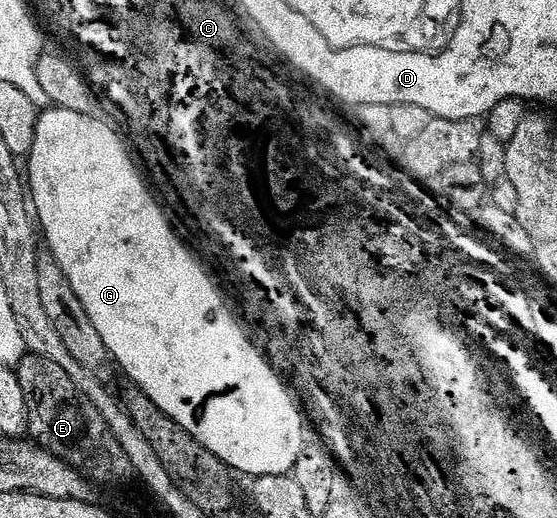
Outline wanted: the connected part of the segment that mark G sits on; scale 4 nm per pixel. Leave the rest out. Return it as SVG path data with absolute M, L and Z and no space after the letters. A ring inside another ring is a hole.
M46 108L40 111L34 146L27 155L27 162L29 162L27 190L31 195L31 206L35 211L35 218L39 223L44 245L45 242L49 245L46 246L48 253L53 254L59 268L63 270L67 280L70 281L71 288L82 302L87 316L98 329L99 336L103 338L103 344L108 350L108 357L113 362L117 361L125 369L126 376L133 381L132 385L144 392L156 409L162 410L168 418L175 420L175 424L182 426L200 446L207 448L232 471L239 470L243 474L253 475L253 478L288 475L291 470L289 450L298 452L312 445L322 445L322 435L320 433L318 433L319 435L308 434L305 431L305 418L301 415L301 410L297 407L292 392L281 383L280 376L269 367L268 360L253 347L252 340L245 335L244 328L246 327L239 321L235 310L221 305L219 288L214 275L210 271L208 274L197 263L196 256L181 243L181 238L173 231L168 216L161 211L160 204L153 199L152 192L145 187L146 179L138 170L138 163L127 142L126 146L124 140L117 135L116 128L111 123L104 122L97 114L84 114L60 108Z

